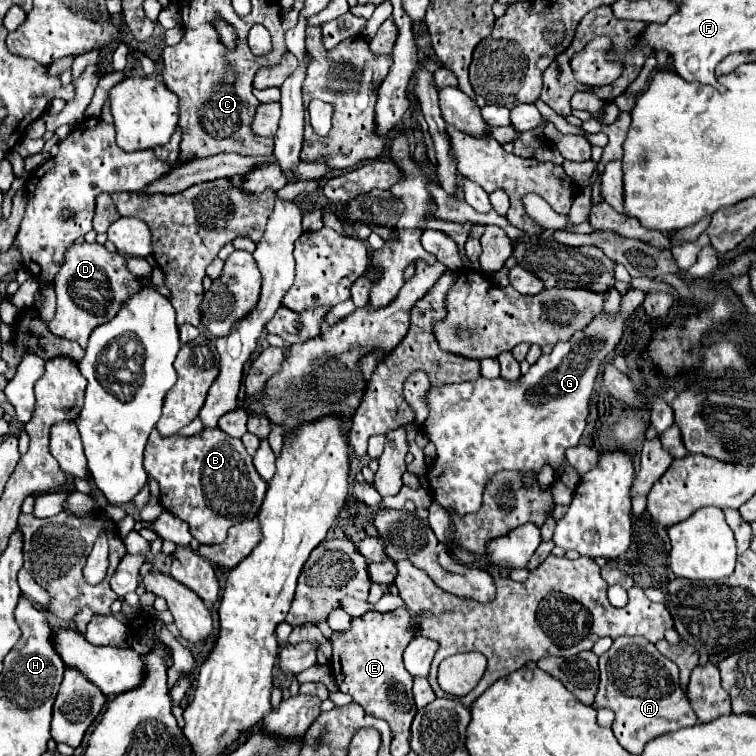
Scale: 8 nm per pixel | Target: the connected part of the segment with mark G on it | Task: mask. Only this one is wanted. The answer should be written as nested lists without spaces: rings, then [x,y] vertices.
[[[630,290],[626,296],[622,296],[622,312],[616,320],[608,320],[602,312],[584,330],[576,332],[572,340],[556,344],[550,354],[542,354],[538,362],[532,364],[530,370],[514,382],[504,378],[478,378],[476,382],[444,384],[440,388],[430,388],[426,392],[426,404],[430,414],[422,424],[422,430],[436,446],[436,458],[428,472],[428,484],[434,494],[434,502],[440,504],[444,510],[466,516],[480,510],[484,488],[492,480],[494,472],[514,470],[522,474],[522,482],[526,486],[532,486],[544,464],[550,464],[554,470],[558,470],[566,460],[566,450],[576,446],[584,432],[594,380],[606,356],[618,344],[624,330],[624,320],[644,302],[644,296],[646,292],[642,290]]]

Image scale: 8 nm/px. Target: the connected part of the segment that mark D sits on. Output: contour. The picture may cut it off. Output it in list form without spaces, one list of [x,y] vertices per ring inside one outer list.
[[[96,242],[72,244],[64,254],[64,264],[60,266],[60,272],[54,278],[58,308],[48,328],[54,336],[78,342],[82,348],[86,348],[90,332],[98,324],[112,320],[120,304],[132,292],[136,292],[138,286],[140,280],[126,270],[126,260],[118,252],[106,252],[106,248]]]

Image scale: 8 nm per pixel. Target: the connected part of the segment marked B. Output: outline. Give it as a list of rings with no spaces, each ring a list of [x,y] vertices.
[[[204,428],[194,436],[160,436],[156,430],[150,434],[148,446],[144,450],[144,470],[150,478],[160,484],[160,504],[170,514],[182,518],[190,524],[190,534],[202,544],[222,544],[228,536],[228,528],[250,520],[258,514],[266,494],[266,482],[258,476],[252,456],[246,452],[240,438],[232,438],[222,428]]]

